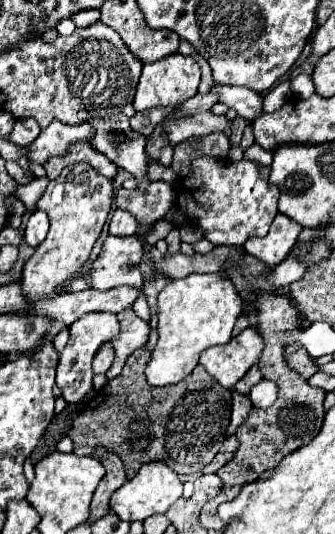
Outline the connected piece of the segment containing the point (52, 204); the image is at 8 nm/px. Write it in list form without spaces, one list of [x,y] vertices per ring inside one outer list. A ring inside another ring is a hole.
[[[88,162],[66,166],[62,174],[50,182],[48,190],[36,204],[38,210],[44,210],[50,216],[50,232],[46,240],[36,248],[32,258],[26,262],[22,278],[24,292],[32,298],[32,302],[42,296],[54,298],[56,288],[64,286],[64,282],[68,282],[78,270],[82,270],[112,208],[112,184],[114,180],[98,174],[92,166],[88,166]],[[56,186],[62,186],[62,190],[54,190]]]

